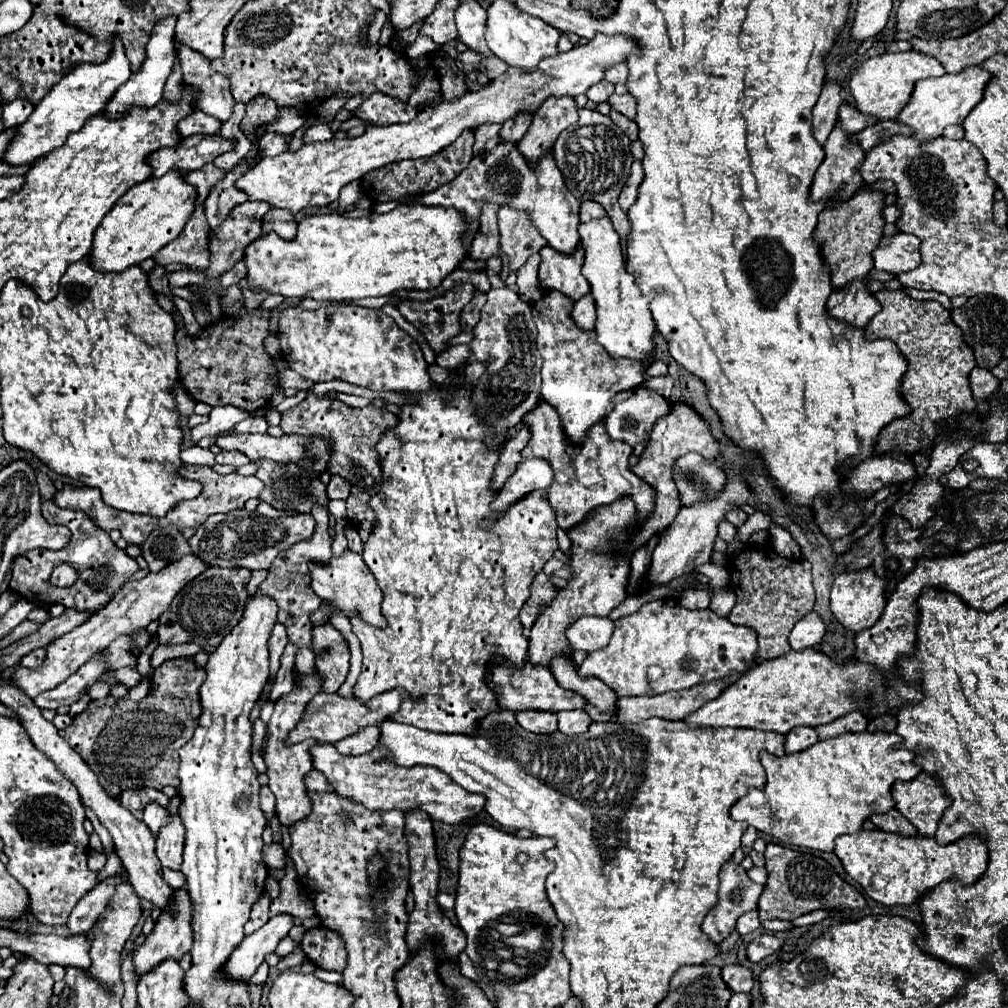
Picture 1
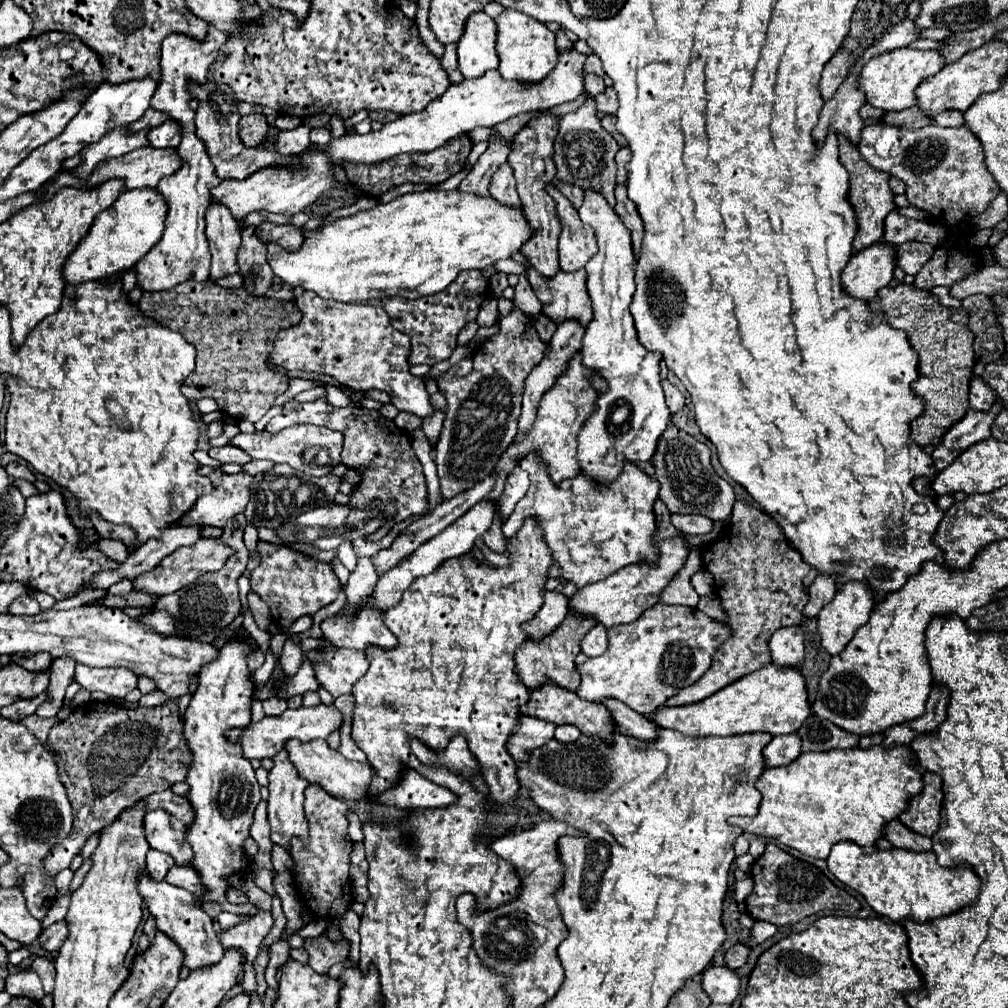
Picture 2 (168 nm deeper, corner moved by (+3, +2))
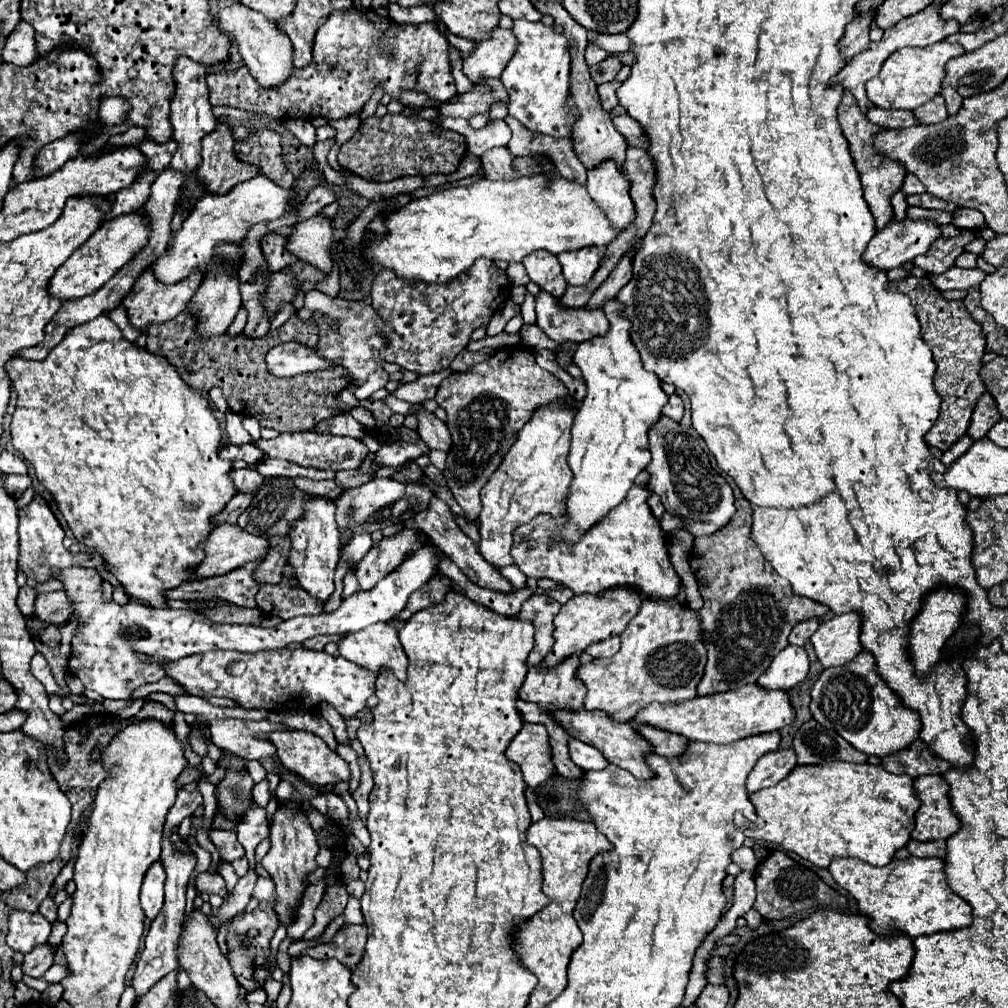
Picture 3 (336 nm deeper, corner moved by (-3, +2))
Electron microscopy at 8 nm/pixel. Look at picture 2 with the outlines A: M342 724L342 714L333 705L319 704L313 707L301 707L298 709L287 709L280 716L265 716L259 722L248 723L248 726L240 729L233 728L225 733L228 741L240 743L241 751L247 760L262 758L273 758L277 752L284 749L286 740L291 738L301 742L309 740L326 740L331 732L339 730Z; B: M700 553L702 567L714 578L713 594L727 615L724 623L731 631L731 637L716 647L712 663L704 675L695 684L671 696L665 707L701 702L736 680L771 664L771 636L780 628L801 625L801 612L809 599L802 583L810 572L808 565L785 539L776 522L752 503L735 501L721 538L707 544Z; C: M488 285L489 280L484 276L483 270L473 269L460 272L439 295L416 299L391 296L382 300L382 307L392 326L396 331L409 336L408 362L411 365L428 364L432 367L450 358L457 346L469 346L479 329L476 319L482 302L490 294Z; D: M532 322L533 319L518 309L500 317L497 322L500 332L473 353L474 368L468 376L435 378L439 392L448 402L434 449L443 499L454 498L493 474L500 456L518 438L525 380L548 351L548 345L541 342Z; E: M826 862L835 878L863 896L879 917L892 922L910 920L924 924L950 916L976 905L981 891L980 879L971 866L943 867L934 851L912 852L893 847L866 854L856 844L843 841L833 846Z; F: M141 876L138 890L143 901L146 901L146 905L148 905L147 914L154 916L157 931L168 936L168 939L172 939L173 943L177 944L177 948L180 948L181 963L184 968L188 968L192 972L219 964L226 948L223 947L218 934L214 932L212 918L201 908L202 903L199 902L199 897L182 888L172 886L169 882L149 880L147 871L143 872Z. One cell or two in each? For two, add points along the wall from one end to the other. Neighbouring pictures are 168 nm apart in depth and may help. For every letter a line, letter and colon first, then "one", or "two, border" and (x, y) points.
A: one
B: one
C: two, border (475, 321), (469, 322), (457, 334), (457, 345)
D: one
E: one
F: one

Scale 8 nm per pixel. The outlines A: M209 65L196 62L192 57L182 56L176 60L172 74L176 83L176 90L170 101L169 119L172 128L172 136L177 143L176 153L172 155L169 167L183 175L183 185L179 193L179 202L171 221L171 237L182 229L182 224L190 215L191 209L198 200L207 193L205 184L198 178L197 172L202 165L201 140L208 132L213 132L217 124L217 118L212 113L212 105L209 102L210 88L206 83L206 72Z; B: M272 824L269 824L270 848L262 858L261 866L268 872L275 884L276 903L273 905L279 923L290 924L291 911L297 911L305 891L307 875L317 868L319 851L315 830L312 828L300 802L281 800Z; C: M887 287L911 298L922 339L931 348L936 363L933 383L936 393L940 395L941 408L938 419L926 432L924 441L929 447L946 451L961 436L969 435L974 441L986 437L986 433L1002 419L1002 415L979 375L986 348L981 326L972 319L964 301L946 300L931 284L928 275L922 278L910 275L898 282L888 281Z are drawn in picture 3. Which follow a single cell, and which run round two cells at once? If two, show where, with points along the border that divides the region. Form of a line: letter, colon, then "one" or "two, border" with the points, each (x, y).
A: one
B: one
C: two, border (987, 391), (975, 402), (967, 427), (967, 434)

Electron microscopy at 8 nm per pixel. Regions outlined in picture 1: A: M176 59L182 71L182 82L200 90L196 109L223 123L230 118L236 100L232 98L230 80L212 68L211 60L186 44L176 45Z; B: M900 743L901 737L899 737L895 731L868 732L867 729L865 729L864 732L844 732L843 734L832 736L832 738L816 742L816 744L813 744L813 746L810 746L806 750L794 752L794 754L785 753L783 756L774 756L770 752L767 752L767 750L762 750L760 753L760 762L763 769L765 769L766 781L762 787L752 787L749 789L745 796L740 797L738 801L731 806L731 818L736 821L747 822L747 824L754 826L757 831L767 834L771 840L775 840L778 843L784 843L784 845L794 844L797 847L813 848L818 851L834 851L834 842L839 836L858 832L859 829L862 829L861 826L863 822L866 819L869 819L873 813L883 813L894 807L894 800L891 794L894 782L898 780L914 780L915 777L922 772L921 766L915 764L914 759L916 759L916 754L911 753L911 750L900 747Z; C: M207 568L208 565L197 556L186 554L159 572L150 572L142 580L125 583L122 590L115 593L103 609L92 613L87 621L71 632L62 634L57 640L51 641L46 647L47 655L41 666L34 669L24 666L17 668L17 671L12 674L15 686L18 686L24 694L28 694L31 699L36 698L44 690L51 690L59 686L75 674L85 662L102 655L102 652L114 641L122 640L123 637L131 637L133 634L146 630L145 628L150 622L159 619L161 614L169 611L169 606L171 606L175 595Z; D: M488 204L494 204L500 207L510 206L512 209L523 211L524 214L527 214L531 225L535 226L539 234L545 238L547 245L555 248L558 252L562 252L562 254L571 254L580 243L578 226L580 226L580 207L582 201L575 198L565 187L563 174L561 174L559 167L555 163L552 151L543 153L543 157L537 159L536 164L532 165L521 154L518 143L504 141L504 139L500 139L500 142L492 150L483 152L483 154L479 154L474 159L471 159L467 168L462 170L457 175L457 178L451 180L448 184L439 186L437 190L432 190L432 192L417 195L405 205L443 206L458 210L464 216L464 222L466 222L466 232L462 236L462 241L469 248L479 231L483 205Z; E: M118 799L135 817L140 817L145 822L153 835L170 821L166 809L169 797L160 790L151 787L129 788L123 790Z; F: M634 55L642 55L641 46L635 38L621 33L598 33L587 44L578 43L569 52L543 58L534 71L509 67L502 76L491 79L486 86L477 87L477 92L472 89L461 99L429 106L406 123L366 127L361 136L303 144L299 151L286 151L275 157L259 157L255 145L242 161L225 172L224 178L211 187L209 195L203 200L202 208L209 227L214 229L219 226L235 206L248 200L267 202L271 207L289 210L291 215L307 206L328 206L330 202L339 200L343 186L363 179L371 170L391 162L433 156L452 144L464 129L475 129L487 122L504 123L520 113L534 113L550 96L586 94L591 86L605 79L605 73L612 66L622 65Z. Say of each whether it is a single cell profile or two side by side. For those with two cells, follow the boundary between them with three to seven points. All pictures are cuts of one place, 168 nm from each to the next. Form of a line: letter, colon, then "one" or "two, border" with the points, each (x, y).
A: one
B: one
C: one
D: one
E: two, border (165, 807), (156, 801), (149, 801), (144, 806), (141, 817)
F: two, border (259, 157), (254, 165), (235, 182), (248, 199)

